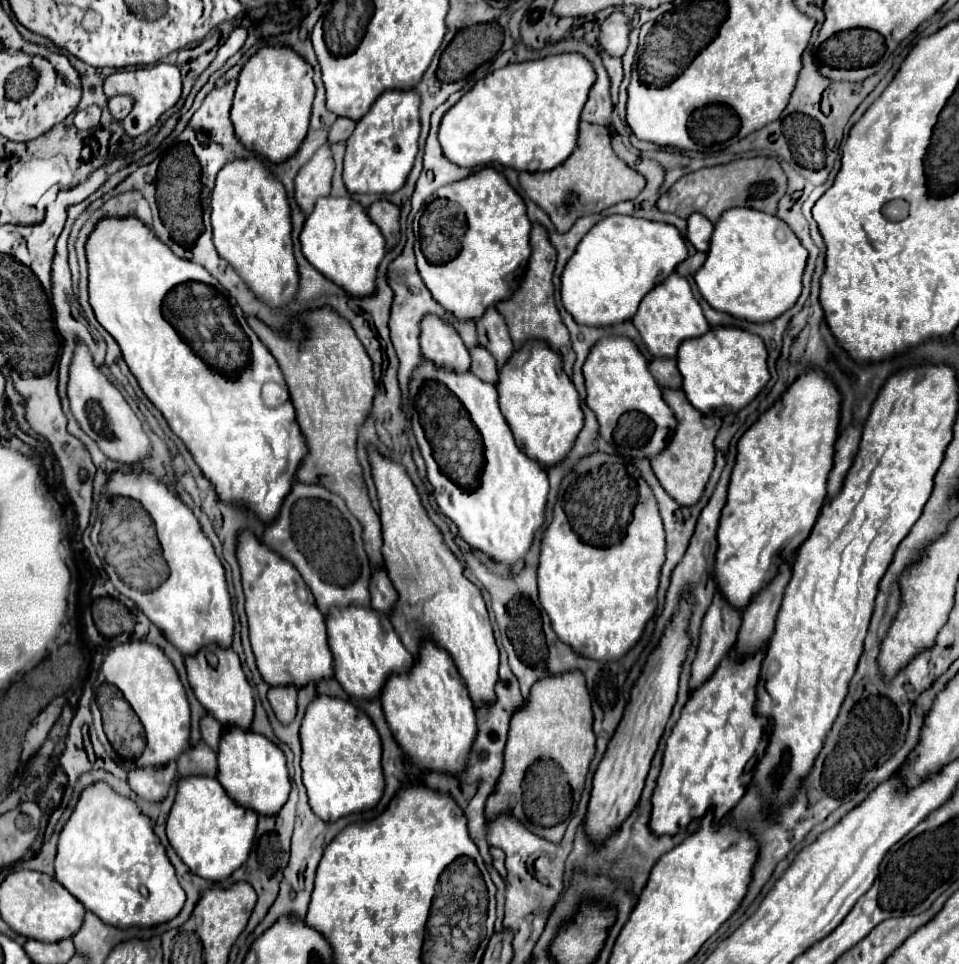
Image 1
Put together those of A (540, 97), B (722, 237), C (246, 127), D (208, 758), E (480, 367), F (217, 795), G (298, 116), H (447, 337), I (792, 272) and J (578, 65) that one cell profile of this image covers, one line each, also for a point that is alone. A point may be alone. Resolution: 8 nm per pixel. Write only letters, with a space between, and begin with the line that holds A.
A J
B I
C G
D
E
F
H

